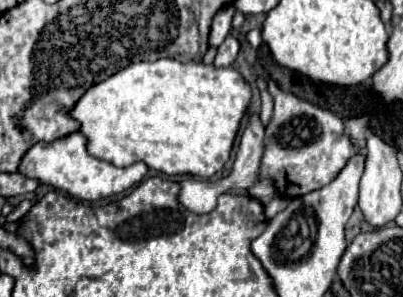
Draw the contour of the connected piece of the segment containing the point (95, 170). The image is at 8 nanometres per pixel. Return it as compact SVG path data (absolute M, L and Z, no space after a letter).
M71 133L71 135L65 135L51 143L39 141L23 155L23 159L19 163L19 173L25 177L31 177L43 185L51 185L53 189L65 191L73 199L99 201L103 197L111 197L111 195L131 189L149 171L145 167L145 163L133 163L129 167L115 167L113 163L101 161L101 159L89 155L85 145L87 143L81 133Z

